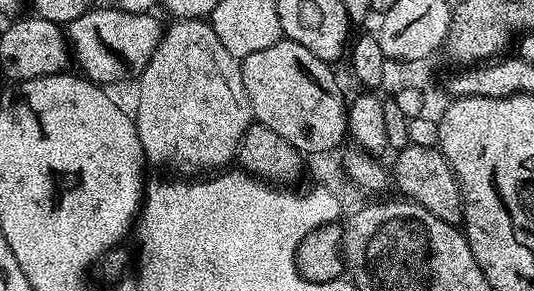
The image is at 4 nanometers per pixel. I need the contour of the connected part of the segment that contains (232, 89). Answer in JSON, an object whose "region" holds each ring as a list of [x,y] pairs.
{"region":[[[179,18],[171,23],[175,24],[166,25],[157,50],[153,50],[153,58],[149,58],[149,66],[145,66],[137,78],[139,105],[133,108],[133,119],[141,138],[143,155],[150,163],[152,160],[155,164],[176,168],[179,174],[207,174],[212,170],[226,169],[230,165],[227,163],[238,157],[239,143],[243,141],[245,130],[253,123],[240,61],[221,46],[206,19]]]}

